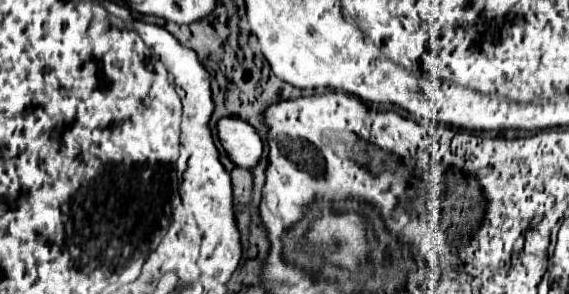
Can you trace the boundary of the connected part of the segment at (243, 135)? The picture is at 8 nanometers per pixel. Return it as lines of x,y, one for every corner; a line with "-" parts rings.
221,118
217,122
217,136
235,166
253,168
259,162
263,142
255,128
251,128
247,122
241,122
239,118

